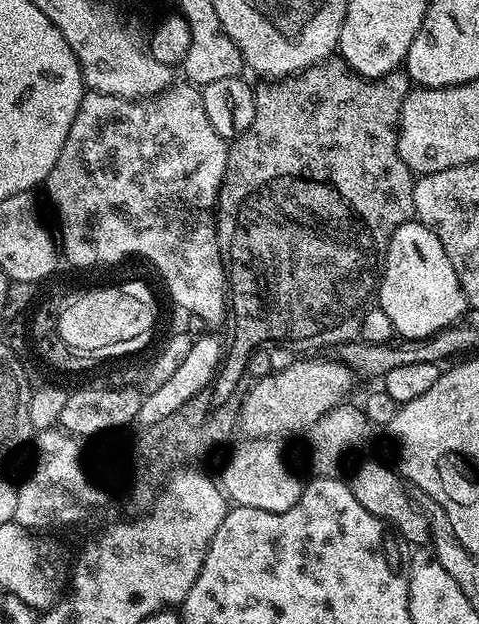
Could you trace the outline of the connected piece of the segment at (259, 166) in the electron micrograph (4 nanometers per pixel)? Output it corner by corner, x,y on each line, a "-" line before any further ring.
330,57
324,59
321,63
315,64
313,67
308,67
305,71
299,71
295,75
286,75
282,78
272,81
265,81
260,88
255,91
255,117
251,121
251,125
232,140
229,149
229,170
225,180
221,182
221,191
217,194
217,240
223,252
225,261
225,273
227,276
227,307
231,312
231,323
233,319
233,340
227,343
227,350
224,352
221,360
221,366
211,384
211,392
213,391
213,403
217,405
226,404
230,395
237,391
237,386
241,383
241,378
246,378
246,367
248,359
251,357
254,350
264,348
266,345
296,345
304,339
317,339
320,335
329,335
332,331
337,331
349,318
356,316
370,302
371,296
374,294
375,288
379,283
379,268
382,266
385,258
385,250
391,241
391,237
395,233
395,229
399,229
399,225
410,222
414,218
413,214
413,185
415,182
415,173
408,167
406,163
399,157
399,149
397,148
397,132
401,125
401,110
403,109
403,101
408,97
411,90
411,80
407,72
403,69
398,69
387,73
378,79
365,79
359,73
353,71
340,57

